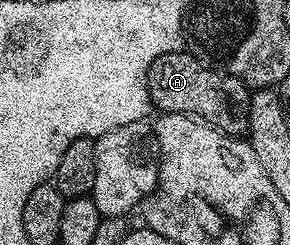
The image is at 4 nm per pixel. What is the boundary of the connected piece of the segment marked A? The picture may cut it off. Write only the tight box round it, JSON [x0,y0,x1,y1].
[148,51,250,135]

